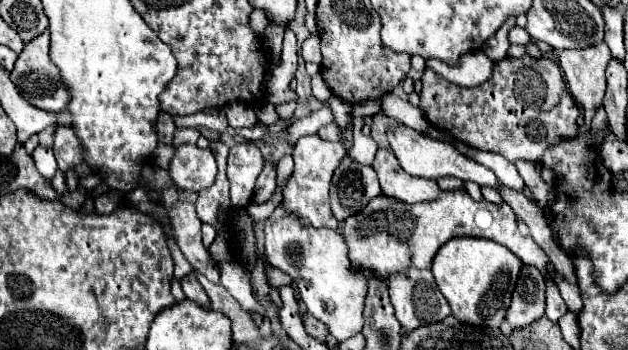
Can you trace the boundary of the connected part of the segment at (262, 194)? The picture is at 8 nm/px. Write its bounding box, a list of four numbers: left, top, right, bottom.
[254,165,276,203]

